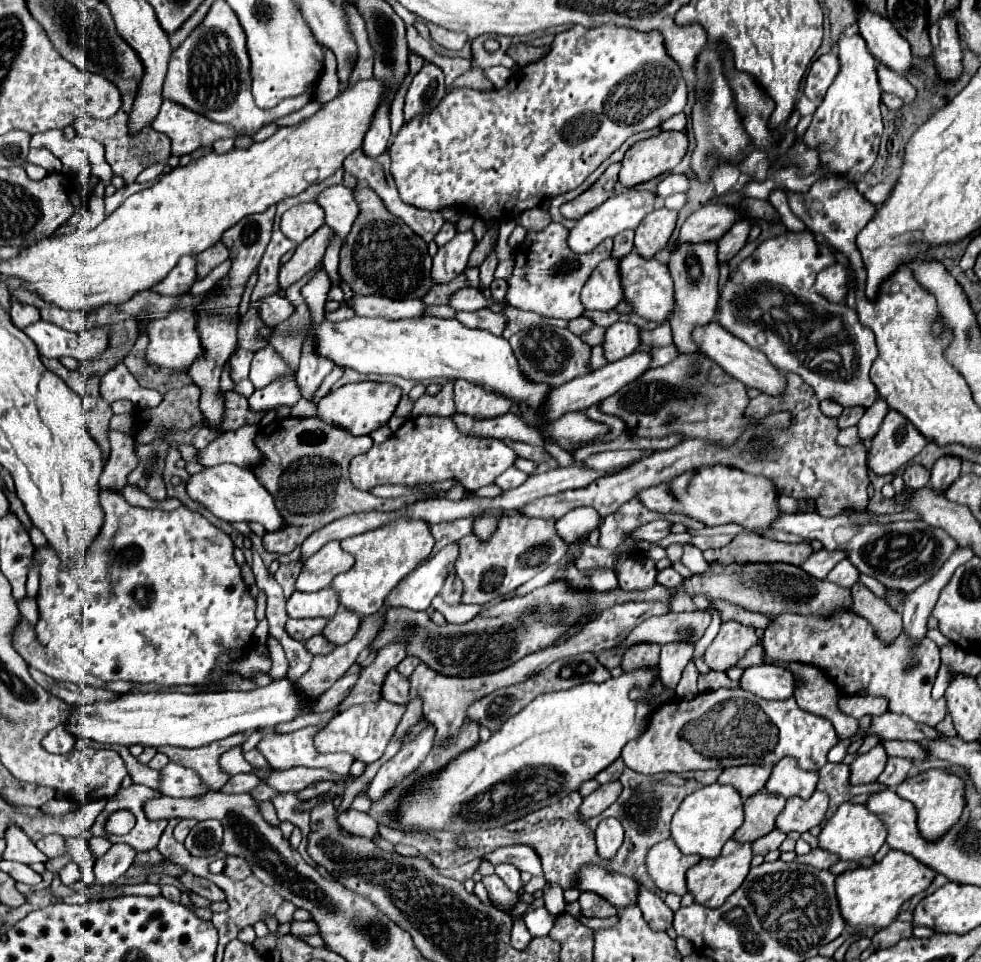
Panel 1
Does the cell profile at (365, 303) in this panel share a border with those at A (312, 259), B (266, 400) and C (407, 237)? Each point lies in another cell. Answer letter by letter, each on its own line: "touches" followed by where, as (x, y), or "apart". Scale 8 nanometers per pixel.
A: apart
B: apart
C: touches (387, 296)

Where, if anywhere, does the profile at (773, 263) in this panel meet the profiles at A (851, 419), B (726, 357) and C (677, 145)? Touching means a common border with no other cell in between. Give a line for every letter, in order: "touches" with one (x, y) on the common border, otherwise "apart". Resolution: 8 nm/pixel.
A: touches (856, 406)
B: touches (752, 347)
C: apart

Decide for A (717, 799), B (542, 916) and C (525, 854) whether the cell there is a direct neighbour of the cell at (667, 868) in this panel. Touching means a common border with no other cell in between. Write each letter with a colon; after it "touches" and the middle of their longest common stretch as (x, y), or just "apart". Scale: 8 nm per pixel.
A: touches (681, 851)
B: apart
C: apart

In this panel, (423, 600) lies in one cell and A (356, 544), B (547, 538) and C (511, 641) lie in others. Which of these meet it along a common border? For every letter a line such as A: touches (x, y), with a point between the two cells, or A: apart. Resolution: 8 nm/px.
A: touches (404, 576)
B: touches (457, 555)
C: touches (406, 607)

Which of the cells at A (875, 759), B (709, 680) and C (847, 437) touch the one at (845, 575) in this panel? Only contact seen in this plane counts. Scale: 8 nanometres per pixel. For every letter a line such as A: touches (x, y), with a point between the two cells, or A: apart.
A: apart
B: apart
C: apart

